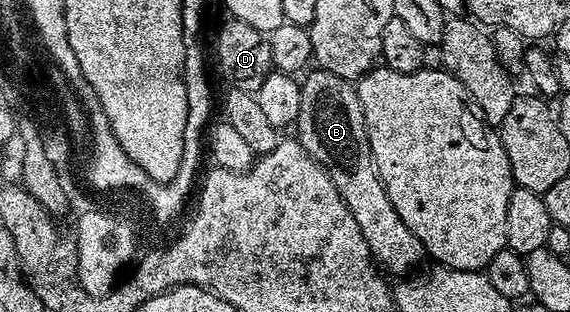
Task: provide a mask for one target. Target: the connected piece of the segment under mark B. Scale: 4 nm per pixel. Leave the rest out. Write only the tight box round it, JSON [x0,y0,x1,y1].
[299,69,425,276]

